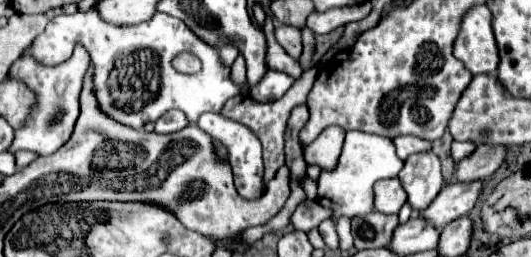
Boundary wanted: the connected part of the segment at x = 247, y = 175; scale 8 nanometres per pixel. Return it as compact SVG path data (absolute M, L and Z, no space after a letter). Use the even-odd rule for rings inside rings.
M213 112L201 114L199 120L197 120L197 126L201 130L205 130L217 142L227 146L227 150L229 150L229 164L231 164L231 170L233 170L233 176L235 176L237 192L243 198L249 198L249 200L261 198L263 192L265 192L265 186L263 186L263 158L261 158L261 142L255 138L255 134L247 126L243 126L243 124L239 124L235 120L223 118L219 114L213 114Z

